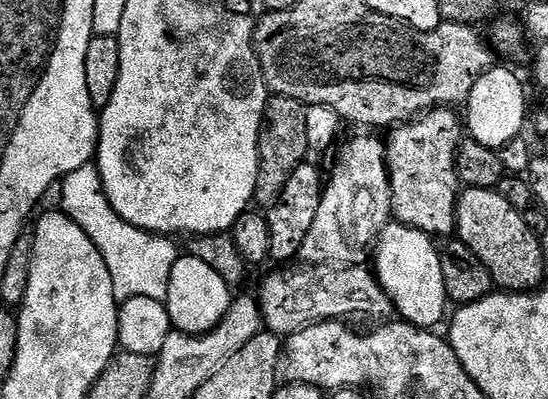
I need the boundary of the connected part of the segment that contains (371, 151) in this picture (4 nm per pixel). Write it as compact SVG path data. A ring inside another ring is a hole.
M355 138L343 150L339 163L326 183L323 199L313 219L313 228L305 236L298 252L307 266L361 266L368 260L367 249L374 247L385 227L392 221L391 216L391 177L387 174L387 148L375 138Z

